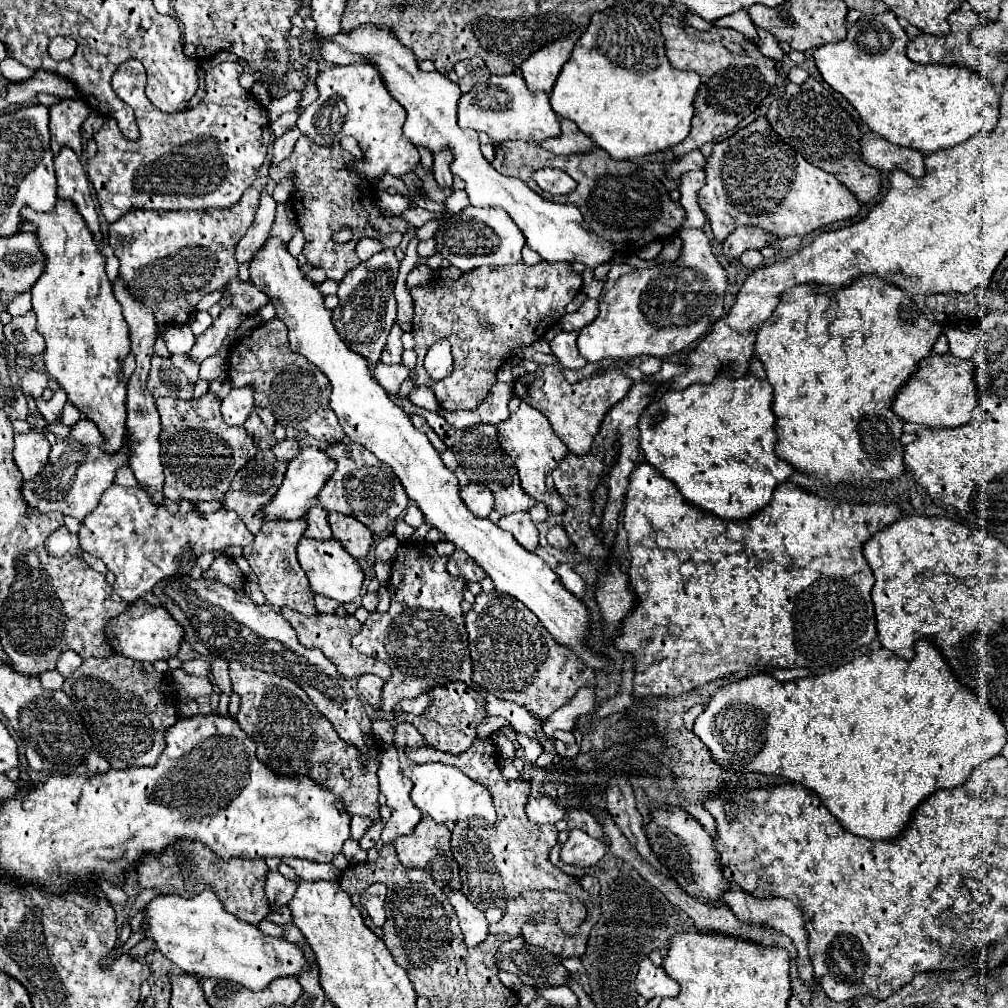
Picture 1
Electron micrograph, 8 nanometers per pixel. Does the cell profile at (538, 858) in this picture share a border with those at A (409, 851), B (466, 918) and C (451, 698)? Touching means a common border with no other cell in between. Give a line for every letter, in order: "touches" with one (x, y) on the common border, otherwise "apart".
A: touches (453, 858)
B: touches (469, 901)
C: touches (450, 752)

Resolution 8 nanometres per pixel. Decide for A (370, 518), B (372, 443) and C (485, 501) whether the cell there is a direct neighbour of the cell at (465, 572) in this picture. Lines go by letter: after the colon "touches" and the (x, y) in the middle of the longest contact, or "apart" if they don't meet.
A: apart
B: touches (472, 558)
C: apart

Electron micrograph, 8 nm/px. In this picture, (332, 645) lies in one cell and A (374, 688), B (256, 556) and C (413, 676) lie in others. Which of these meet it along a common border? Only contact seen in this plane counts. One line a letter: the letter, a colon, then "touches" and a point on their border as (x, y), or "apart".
A: touches (373, 674)
B: touches (297, 611)
C: touches (369, 655)

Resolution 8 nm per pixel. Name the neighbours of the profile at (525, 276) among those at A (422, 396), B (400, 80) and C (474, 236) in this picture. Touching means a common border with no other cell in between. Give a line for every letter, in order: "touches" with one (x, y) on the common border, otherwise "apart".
A: touches (433, 392)
B: touches (555, 262)
C: touches (492, 265)

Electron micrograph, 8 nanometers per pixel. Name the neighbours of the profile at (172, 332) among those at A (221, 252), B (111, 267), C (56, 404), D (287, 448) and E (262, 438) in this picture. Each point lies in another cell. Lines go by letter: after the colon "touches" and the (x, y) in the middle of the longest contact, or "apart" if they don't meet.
A: touches (176, 324)
B: apart
C: apart
D: apart
E: apart

